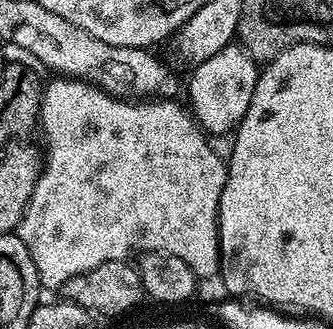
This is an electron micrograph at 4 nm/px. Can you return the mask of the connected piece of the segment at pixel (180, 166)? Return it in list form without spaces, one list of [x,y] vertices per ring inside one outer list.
[[[59,75],[54,78],[54,81],[47,83],[42,89],[42,110],[40,113],[40,132],[46,135],[46,148],[44,147],[44,163],[42,166],[42,172],[38,176],[36,186],[32,190],[32,198],[28,202],[28,206],[24,210],[22,215],[22,221],[18,223],[16,234],[24,242],[24,246],[28,246],[28,254],[32,254],[32,262],[36,266],[38,271],[38,283],[43,289],[54,288],[54,290],[61,289],[62,285],[68,282],[76,275],[83,275],[89,272],[94,267],[99,267],[101,263],[108,262],[109,260],[126,260],[130,258],[134,252],[134,248],[142,248],[141,250],[157,250],[159,252],[165,252],[168,255],[176,255],[177,258],[182,258],[184,262],[191,267],[195,275],[198,278],[204,278],[204,276],[219,275],[218,270],[218,207],[220,206],[220,194],[224,190],[224,182],[226,181],[226,166],[227,161],[222,160],[217,156],[216,153],[210,149],[207,133],[203,132],[198,126],[197,120],[194,119],[193,115],[185,107],[182,108],[178,105],[177,99],[161,99],[161,98],[123,98],[121,96],[112,96],[104,89],[98,88],[97,85],[90,83],[89,80],[73,79],[68,76]]]

